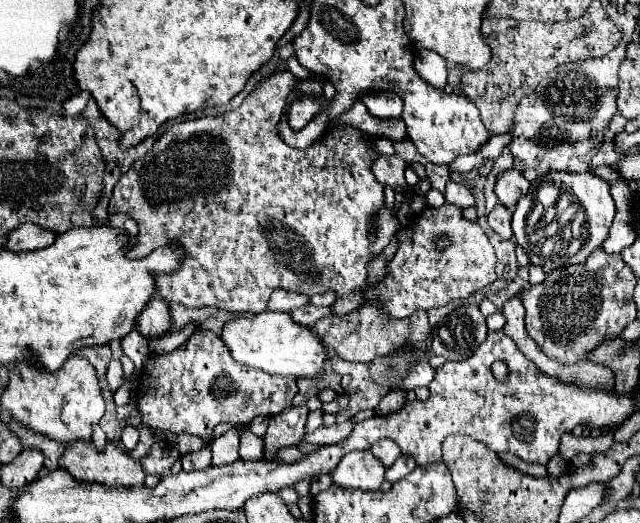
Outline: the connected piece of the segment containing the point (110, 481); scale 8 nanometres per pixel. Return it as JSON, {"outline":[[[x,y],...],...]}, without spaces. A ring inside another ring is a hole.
{"outline":[[[74,441],[72,445],[68,445],[66,453],[62,455],[60,465],[64,469],[68,469],[72,473],[72,477],[76,477],[80,481],[84,479],[84,481],[106,483],[106,485],[124,485],[124,487],[144,485],[144,477],[146,477],[142,463],[136,461],[128,451],[116,447],[112,441],[108,441],[102,451],[98,451],[90,441]]]}

